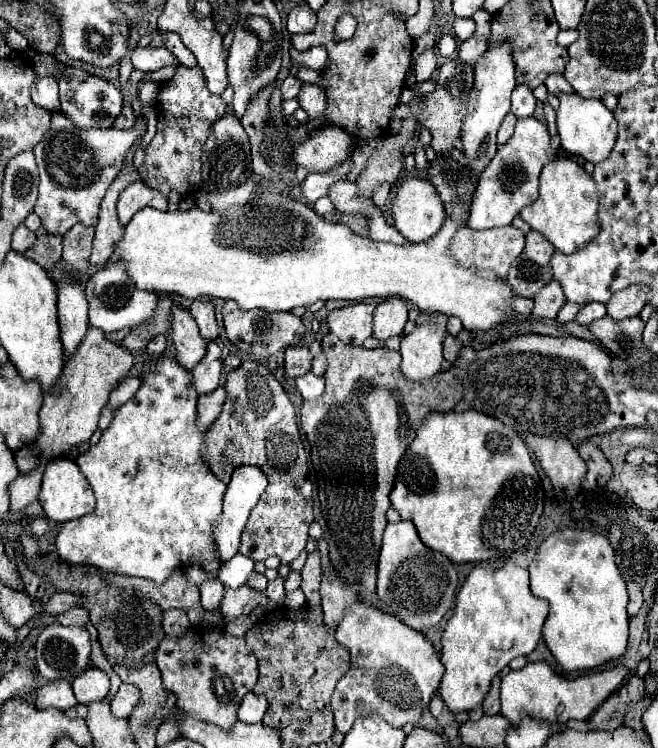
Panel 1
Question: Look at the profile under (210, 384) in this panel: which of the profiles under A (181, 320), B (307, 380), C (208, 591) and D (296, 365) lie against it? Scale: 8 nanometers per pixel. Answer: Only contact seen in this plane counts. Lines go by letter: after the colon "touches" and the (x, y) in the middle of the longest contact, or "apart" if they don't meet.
A: touches (202, 357)
B: apart
C: apart
D: apart

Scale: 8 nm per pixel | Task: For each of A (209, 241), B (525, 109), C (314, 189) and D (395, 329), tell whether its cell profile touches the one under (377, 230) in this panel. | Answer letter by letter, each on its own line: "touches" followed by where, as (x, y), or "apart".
A: touches (387, 241)
B: apart
C: apart
D: apart

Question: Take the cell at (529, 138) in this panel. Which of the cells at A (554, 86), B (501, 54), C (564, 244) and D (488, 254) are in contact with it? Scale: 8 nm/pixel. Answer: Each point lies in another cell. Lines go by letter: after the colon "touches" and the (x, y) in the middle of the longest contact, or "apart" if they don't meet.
A: apart
B: touches (490, 161)
C: touches (538, 188)
D: touches (485, 229)

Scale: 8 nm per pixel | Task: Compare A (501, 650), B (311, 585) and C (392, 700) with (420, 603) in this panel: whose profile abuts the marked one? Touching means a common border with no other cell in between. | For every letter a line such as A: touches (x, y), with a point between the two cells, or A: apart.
A: touches (455, 596)
B: apart
C: touches (404, 623)

